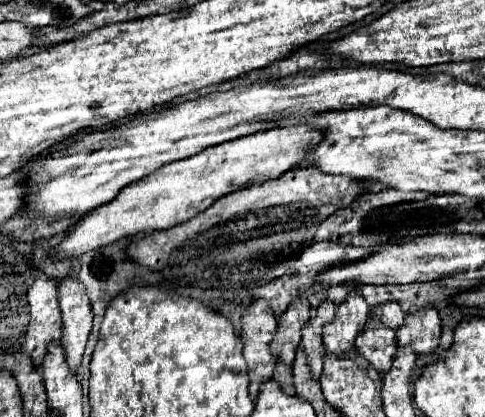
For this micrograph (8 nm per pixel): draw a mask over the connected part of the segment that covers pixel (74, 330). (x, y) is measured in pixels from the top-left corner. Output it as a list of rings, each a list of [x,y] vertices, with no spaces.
[[[67,277],[67,281],[59,283],[59,305],[63,313],[61,345],[65,349],[69,368],[76,372],[81,365],[93,323],[87,289],[83,289],[79,281],[71,281],[71,277]]]

